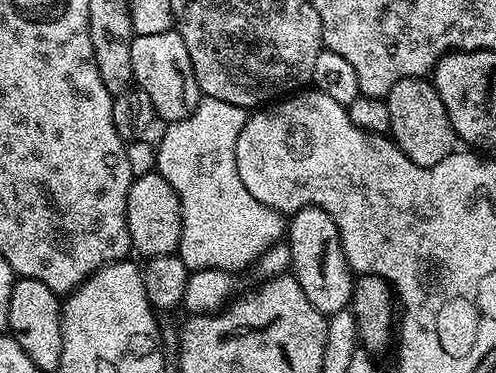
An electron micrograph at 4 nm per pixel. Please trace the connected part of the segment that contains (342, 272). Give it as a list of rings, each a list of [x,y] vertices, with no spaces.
[[[302,207],[286,223],[286,244],[292,258],[290,274],[302,285],[302,293],[306,293],[306,301],[314,305],[323,315],[330,316],[345,310],[352,301],[352,285],[354,272],[348,265],[348,258],[344,256],[342,241],[338,237],[338,225],[334,225],[334,217],[326,213],[321,207]]]

